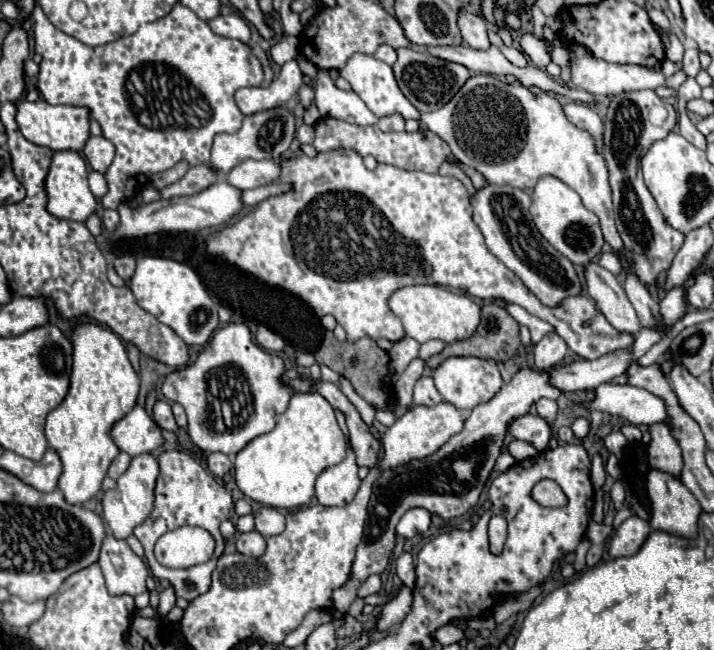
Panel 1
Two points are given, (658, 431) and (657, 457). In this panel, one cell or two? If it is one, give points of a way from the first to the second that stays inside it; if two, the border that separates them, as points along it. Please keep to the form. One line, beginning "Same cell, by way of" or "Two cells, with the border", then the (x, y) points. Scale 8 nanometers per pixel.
Same cell, by way of (655, 444)

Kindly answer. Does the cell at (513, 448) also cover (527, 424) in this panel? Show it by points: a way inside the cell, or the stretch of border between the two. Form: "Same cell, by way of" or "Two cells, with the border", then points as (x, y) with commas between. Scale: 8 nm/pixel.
Two cells, with the border (514, 439), (519, 439), (528, 443), (532, 443), (532, 445), (536, 447), (536, 449), (539, 452)

